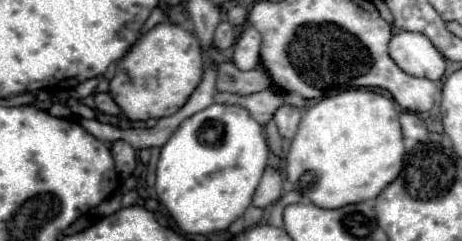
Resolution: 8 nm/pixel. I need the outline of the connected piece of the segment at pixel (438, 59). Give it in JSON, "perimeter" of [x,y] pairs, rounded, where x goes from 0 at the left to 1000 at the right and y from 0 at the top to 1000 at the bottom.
{"perimeter":[[[870,124],[853,141],[840,216],[844,241],[887,315],[918,315],[931,332],[952,332],[961,315],[965,290],[961,232],[909,133]]]}

